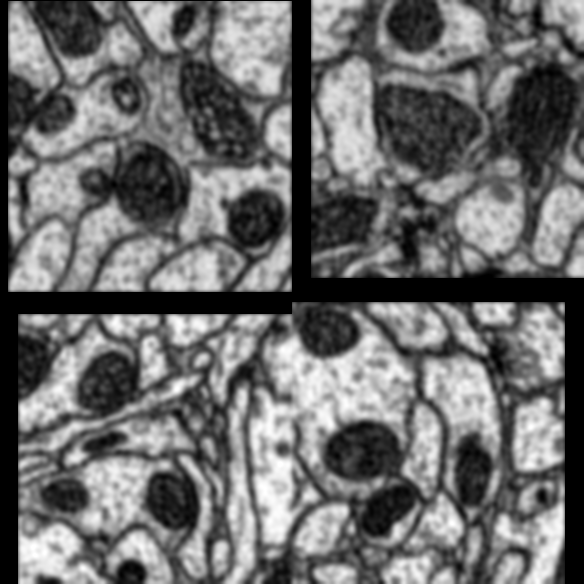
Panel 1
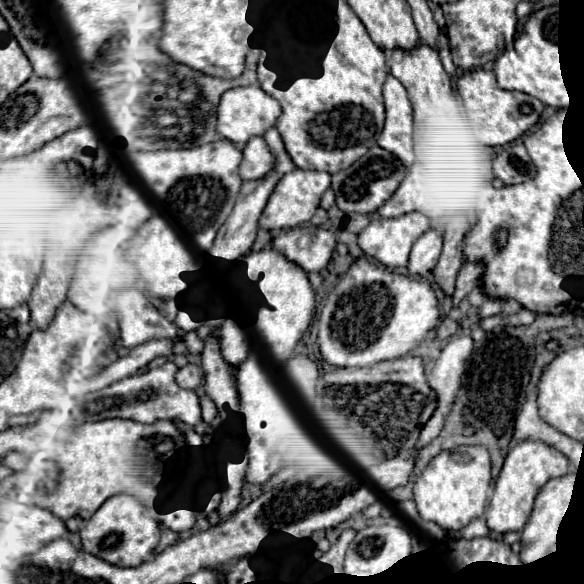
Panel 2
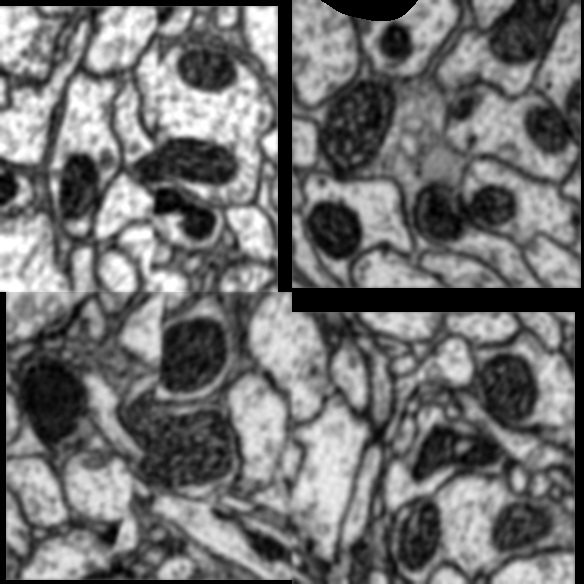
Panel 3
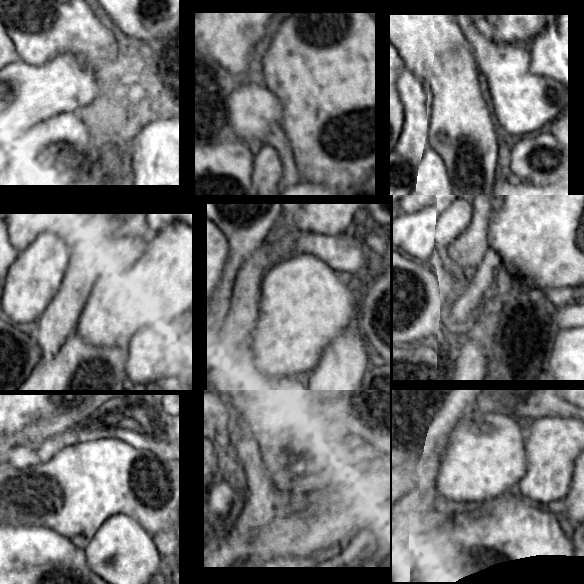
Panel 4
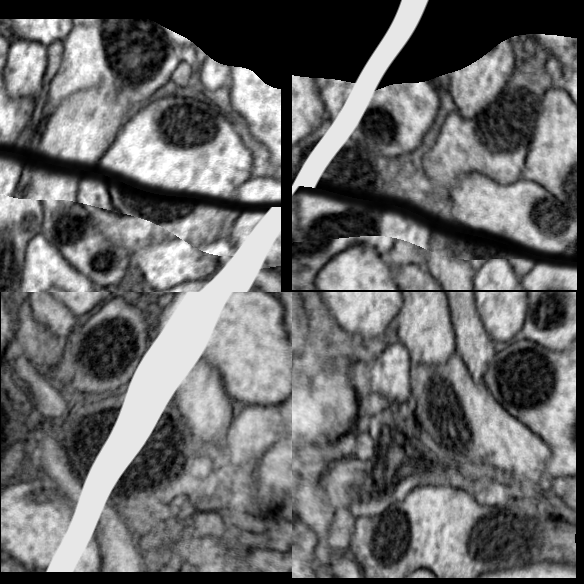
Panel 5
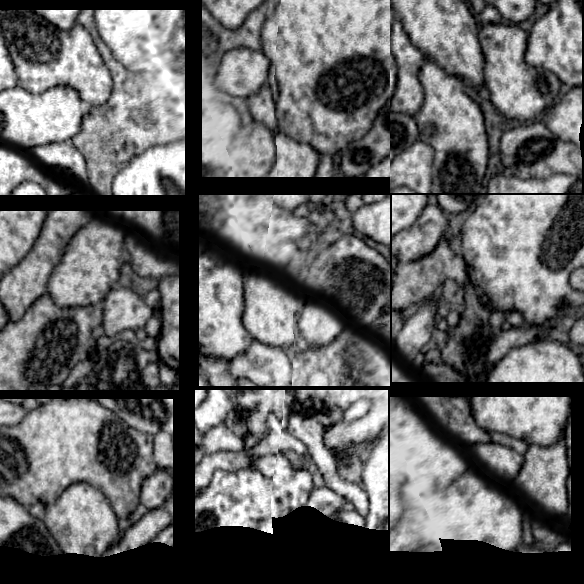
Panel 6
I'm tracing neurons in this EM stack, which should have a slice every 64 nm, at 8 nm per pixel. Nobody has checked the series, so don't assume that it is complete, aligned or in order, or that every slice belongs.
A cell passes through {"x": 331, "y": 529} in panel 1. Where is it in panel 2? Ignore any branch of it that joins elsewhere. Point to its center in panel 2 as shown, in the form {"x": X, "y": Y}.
{"x": 294, "y": 204}

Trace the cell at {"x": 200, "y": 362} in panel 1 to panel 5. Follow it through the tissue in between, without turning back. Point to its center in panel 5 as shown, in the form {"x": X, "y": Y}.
{"x": 360, "y": 376}

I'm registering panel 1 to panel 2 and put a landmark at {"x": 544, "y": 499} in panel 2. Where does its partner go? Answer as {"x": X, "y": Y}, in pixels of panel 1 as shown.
{"x": 580, "y": 238}

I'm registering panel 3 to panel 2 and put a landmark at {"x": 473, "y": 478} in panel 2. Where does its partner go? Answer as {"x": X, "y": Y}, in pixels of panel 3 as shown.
{"x": 80, "y": 482}

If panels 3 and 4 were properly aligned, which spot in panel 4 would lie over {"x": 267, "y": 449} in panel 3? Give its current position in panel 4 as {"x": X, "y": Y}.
{"x": 324, "y": 395}

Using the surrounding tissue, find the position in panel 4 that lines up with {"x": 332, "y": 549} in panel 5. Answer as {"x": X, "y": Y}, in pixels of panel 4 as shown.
{"x": 232, "y": 473}

